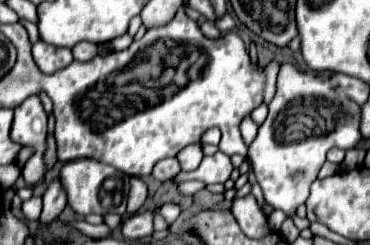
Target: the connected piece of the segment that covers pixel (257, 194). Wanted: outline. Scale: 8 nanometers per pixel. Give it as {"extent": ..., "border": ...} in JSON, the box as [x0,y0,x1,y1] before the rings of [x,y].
{"extent":[247,157,265,207],"border":[[[247,157],[247,163],[249,163],[249,183],[251,183],[251,195],[257,199],[257,203],[263,207],[265,205],[265,199],[263,199],[263,193],[261,193],[261,187],[257,185],[257,179],[255,179],[255,173],[253,173],[253,169],[251,169],[251,159]]]}

